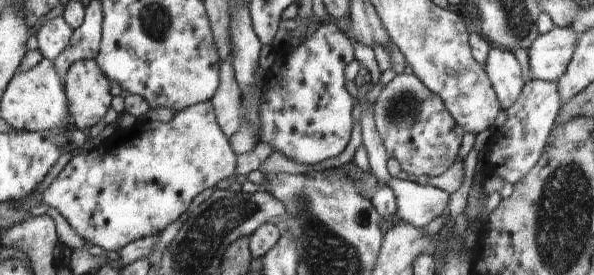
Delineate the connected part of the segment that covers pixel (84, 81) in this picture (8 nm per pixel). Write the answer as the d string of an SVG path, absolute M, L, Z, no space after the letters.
M96 60L74 62L63 83L72 118L71 128L85 130L103 120L111 106L111 86Z

